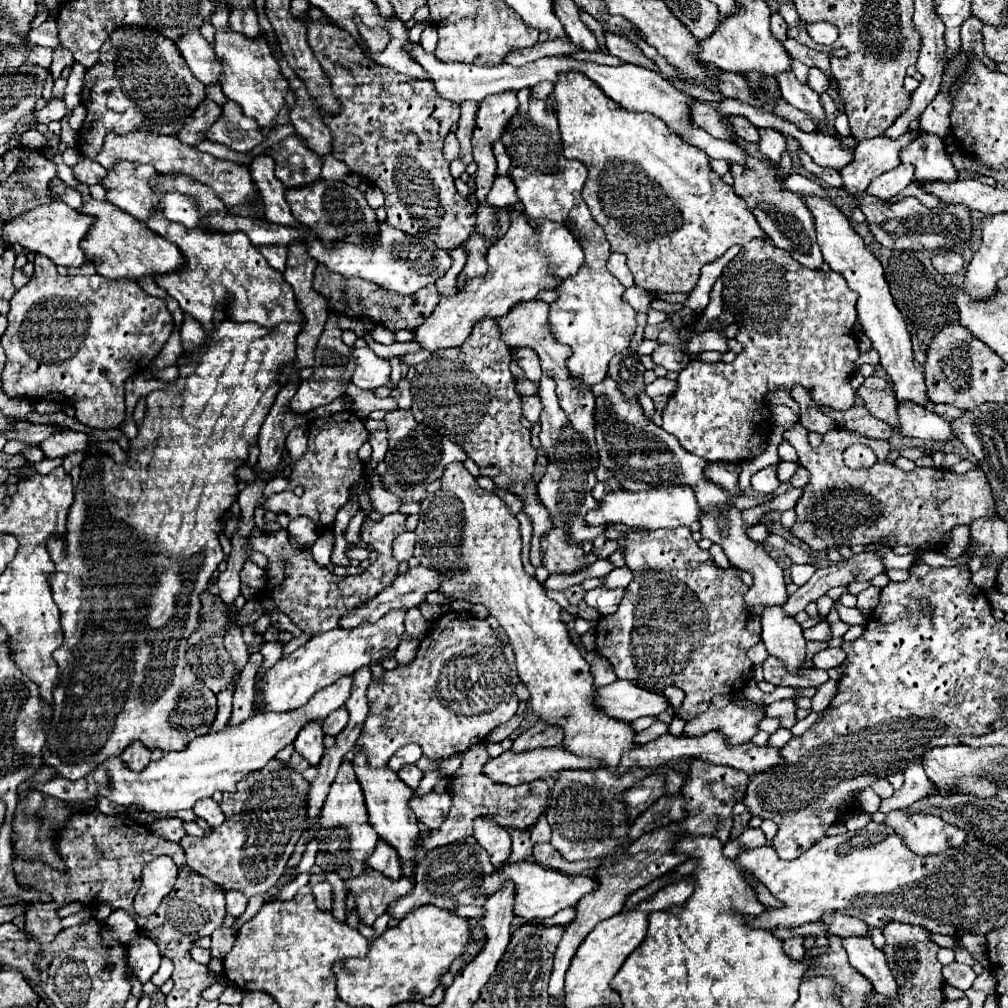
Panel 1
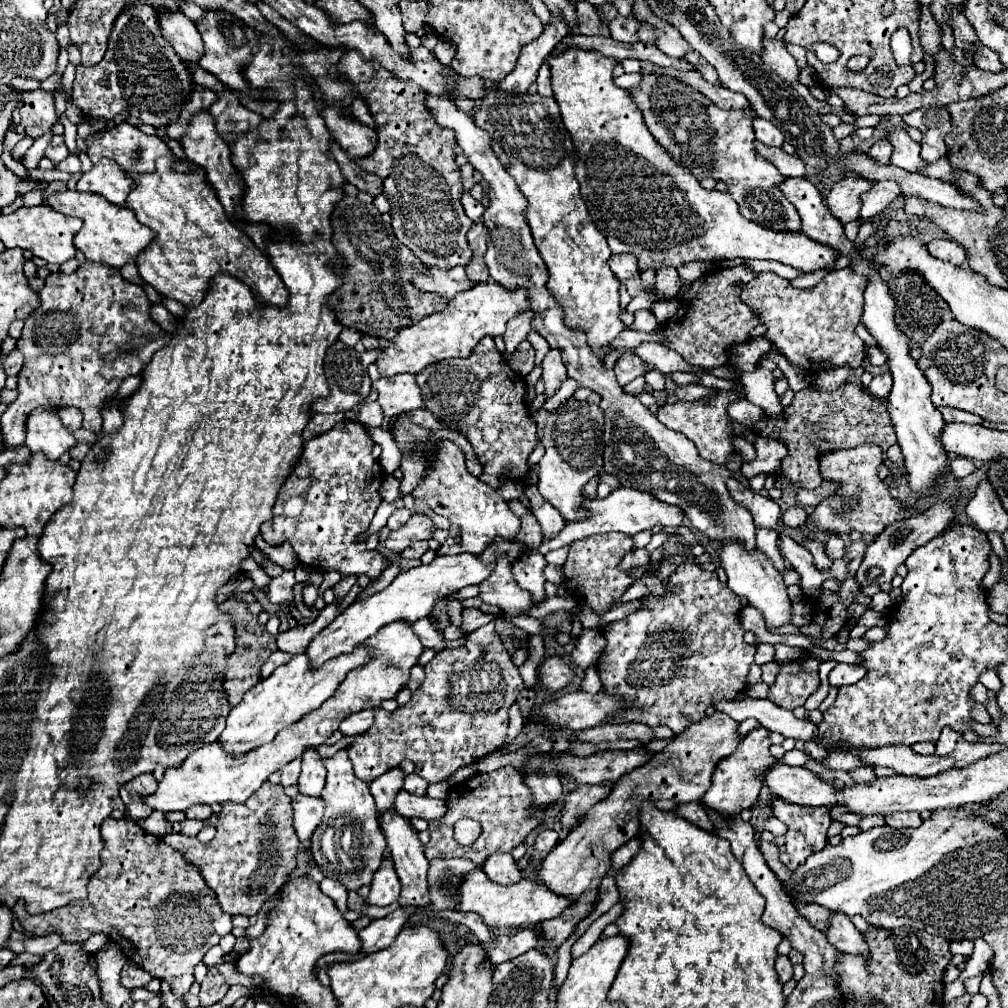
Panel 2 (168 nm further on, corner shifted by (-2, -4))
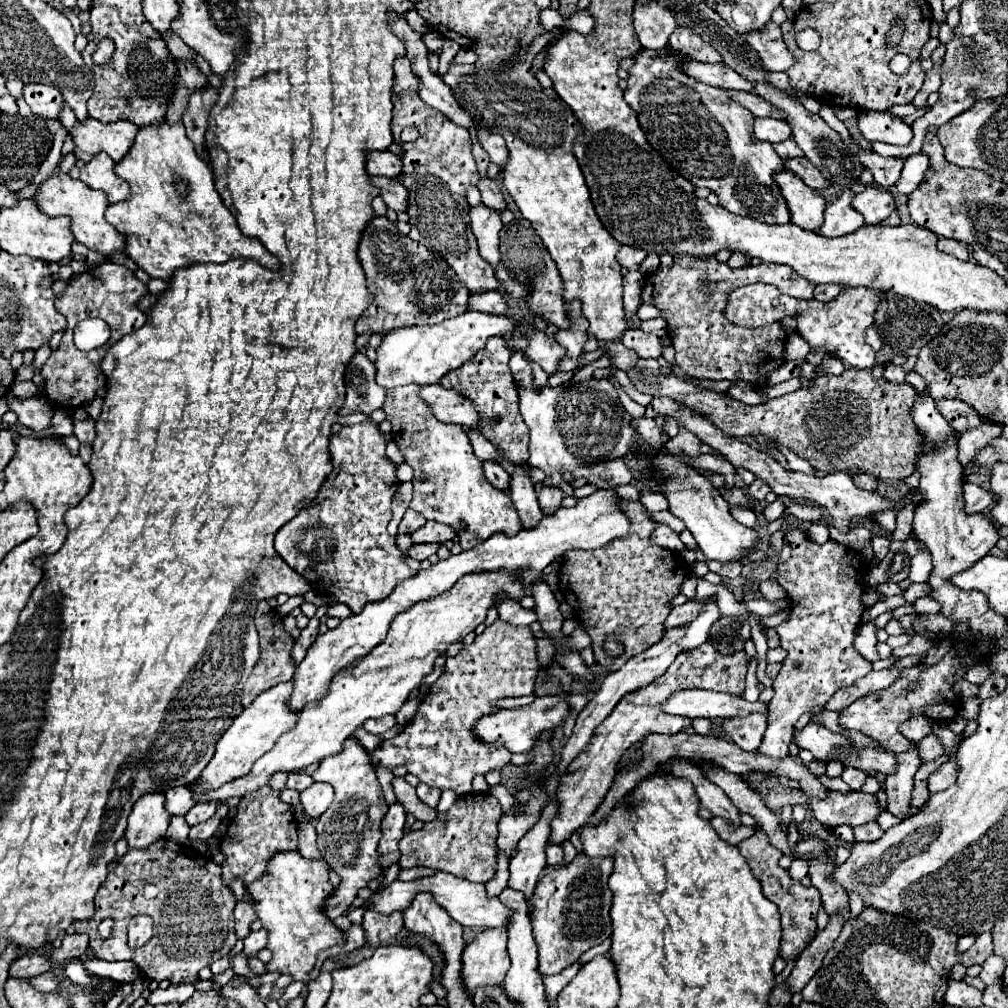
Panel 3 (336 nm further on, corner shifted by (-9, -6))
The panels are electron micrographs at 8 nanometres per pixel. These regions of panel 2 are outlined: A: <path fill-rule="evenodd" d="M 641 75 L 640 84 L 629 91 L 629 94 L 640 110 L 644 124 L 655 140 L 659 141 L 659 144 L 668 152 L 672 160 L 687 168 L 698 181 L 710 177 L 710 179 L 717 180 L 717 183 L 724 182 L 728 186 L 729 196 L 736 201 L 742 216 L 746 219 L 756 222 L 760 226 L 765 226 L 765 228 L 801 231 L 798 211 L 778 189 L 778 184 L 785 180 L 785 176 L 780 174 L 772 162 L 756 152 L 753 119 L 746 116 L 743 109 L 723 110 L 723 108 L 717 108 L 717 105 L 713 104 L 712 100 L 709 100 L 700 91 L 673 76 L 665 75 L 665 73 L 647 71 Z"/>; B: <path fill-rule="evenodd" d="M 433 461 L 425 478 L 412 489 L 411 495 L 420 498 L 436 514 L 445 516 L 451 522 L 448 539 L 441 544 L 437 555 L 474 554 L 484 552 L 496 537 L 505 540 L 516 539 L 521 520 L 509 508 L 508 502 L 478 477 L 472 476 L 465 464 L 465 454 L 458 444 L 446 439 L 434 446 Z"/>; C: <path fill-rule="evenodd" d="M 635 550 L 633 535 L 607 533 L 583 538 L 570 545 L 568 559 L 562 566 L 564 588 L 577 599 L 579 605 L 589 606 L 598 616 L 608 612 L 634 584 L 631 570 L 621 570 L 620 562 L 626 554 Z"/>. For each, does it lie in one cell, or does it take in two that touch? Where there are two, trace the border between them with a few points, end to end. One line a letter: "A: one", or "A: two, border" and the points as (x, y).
A: one
B: one
C: one

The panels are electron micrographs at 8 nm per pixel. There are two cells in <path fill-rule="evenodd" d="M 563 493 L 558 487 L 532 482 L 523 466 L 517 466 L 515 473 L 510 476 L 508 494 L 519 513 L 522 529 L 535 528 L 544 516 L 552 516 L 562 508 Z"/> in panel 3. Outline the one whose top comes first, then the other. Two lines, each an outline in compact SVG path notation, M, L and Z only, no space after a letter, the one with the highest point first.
M517 466L515 473L510 476L508 494L511 496L512 505L519 513L522 529L529 530L539 525L544 518L544 513L538 501L536 484L532 482L523 466Z
M540 483L536 484L536 493L544 516L552 516L552 514L562 508L561 500L564 498L564 492L560 488Z

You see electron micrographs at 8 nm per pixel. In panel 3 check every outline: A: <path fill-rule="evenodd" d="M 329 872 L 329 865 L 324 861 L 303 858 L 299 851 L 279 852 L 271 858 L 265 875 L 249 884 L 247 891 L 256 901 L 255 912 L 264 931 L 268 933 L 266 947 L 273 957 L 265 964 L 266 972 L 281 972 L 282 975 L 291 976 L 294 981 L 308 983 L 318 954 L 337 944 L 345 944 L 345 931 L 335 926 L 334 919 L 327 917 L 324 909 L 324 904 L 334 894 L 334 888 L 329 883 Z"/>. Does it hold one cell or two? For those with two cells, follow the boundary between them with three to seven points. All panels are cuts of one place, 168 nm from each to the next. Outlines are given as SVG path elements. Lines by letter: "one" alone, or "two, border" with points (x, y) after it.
A: one

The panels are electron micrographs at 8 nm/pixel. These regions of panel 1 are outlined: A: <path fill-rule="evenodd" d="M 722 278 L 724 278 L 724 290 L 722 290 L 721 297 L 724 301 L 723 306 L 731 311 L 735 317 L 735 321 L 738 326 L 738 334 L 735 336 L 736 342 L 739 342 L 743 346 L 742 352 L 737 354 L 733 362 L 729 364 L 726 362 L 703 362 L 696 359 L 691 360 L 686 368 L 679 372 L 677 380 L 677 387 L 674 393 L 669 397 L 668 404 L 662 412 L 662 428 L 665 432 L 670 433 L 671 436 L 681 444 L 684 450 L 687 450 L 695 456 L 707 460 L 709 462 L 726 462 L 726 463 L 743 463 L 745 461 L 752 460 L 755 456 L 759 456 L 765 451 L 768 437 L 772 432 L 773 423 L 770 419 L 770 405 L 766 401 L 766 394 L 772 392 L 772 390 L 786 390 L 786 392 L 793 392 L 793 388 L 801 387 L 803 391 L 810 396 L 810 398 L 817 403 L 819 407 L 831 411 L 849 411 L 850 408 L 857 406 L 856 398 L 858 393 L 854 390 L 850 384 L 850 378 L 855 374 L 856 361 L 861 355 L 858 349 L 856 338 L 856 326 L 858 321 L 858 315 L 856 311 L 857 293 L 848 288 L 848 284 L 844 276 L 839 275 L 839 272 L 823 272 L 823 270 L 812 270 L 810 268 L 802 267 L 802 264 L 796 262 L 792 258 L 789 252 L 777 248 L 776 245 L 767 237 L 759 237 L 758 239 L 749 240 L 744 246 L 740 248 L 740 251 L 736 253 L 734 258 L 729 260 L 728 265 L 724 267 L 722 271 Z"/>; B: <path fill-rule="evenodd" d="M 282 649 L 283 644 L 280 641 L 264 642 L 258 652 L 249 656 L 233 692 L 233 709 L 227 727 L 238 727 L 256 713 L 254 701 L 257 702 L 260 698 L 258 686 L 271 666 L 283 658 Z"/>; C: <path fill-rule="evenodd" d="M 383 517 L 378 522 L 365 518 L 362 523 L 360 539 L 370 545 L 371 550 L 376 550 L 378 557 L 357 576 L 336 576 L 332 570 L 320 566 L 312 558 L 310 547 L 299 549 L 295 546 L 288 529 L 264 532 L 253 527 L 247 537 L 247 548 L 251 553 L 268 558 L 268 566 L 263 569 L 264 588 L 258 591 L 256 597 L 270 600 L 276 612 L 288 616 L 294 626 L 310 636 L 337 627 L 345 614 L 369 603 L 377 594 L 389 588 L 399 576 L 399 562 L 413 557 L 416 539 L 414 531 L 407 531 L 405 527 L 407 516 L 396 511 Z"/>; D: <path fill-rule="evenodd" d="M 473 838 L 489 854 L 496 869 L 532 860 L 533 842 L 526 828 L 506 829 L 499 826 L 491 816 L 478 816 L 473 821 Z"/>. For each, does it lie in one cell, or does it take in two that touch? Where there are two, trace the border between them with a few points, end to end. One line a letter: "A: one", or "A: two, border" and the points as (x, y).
A: one
B: two, border (259, 650), (262, 660), (254, 676), (254, 696), (256, 699)
C: two, border (406, 531), (402, 531), (390, 544), (391, 554), (398, 562)
D: two, border (509, 829), (510, 851), (502, 862), (503, 864)

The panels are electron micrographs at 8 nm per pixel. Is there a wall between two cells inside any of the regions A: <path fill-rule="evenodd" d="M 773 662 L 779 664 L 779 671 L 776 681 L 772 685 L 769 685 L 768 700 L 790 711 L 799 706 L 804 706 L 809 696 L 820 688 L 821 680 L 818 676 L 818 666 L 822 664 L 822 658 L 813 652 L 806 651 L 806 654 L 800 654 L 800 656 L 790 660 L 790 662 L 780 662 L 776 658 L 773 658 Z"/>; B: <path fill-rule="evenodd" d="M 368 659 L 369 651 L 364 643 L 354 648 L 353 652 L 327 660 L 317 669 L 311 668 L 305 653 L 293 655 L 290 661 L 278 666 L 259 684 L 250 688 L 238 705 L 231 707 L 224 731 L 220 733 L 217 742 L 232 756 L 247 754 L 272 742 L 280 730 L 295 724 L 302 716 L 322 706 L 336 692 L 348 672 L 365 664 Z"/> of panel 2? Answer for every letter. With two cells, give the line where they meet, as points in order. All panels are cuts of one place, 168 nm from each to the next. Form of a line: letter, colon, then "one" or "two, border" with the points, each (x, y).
A: one
B: one

